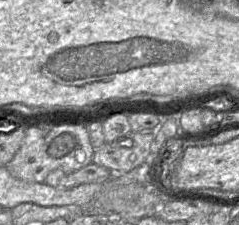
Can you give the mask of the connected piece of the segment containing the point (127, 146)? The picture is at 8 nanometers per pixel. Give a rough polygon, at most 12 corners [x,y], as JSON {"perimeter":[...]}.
{"perimeter":[[154,132],[133,133],[94,151],[92,163],[114,173],[142,165]]}

